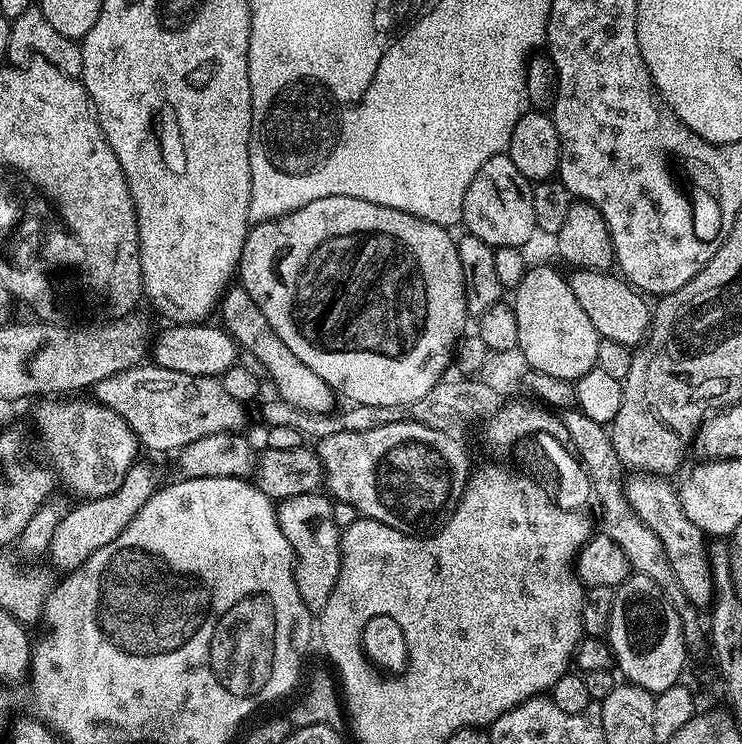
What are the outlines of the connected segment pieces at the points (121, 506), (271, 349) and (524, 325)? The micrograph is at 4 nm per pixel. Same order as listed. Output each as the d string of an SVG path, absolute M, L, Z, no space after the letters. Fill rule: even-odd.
M137 462L126 474L126 478L122 478L118 490L114 490L112 494L93 500L81 499L69 509L62 522L55 527L54 536L46 553L47 559L52 559L51 567L57 573L67 574L82 566L82 562L86 562L86 558L90 558L94 550L102 550L102 546L114 542L114 538L118 538L118 534L122 534L122 530L130 526L134 514L138 514L138 510L142 510L142 506L150 502L150 498L160 487L162 479L160 480L159 470L152 464Z
M242 286L229 287L228 291L220 297L218 305L219 323L225 332L232 335L232 339L247 355L253 355L262 362L265 367L267 377L272 378L276 383L275 395L279 399L290 402L290 406L298 406L298 410L306 410L307 412L331 412L337 407L337 393L332 391L331 386L322 378L318 378L318 374L314 374L314 370L310 370L310 366L306 366L306 362L302 362L302 358L297 358L291 352L290 346L286 346L286 342L282 342L282 338L278 338L278 334L274 334L274 326L270 326L270 322L266 322L266 314L262 314L262 310L258 310L258 302L254 302L254 298L250 298L250 294Z
M548 264L529 267L520 285L515 288L514 296L516 300L513 299L511 305L518 322L516 346L531 371L574 382L596 367L601 338L586 310L582 310L578 298L574 298L574 290L570 290L565 273Z

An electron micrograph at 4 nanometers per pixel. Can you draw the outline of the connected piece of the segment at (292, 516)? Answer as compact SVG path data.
M319 491L310 494L298 494L276 504L278 526L290 542L292 555L296 558L296 585L302 602L314 614L318 614L330 602L334 582L338 582L340 569L340 533L338 522L334 522L333 501L327 495L320 496Z

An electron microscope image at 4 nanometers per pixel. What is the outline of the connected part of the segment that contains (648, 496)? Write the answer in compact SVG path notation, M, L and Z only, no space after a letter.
M637 472L629 475L624 482L624 496L630 506L638 514L644 525L660 539L662 550L670 562L670 570L680 584L682 594L689 604L697 610L704 610L712 603L712 571L708 566L706 537L704 533L686 518L682 510L680 493L674 487L673 481L662 476L652 476L648 472Z

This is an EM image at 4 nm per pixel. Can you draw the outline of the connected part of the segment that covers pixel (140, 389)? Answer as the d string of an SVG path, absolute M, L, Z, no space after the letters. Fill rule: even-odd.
M145 362L136 368L122 370L122 374L112 374L110 378L102 378L94 389L95 403L118 414L134 430L136 439L145 449L152 452L172 452L186 447L190 442L198 442L198 438L206 438L210 434L223 432L243 433L244 423L248 416L245 405L239 404L226 390L222 390L219 379L215 376L195 376L194 374L178 374L178 370L159 368L154 362Z

